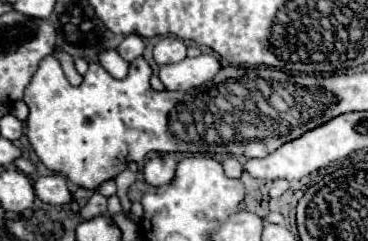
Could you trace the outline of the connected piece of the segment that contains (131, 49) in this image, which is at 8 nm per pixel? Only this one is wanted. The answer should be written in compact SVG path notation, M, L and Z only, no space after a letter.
M138 34L126 36L126 38L122 40L122 44L118 46L118 54L120 54L126 62L136 60L138 56L142 56L142 52L144 52L144 42L142 42L142 38L140 38Z

